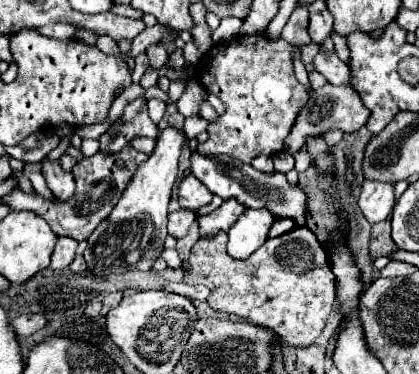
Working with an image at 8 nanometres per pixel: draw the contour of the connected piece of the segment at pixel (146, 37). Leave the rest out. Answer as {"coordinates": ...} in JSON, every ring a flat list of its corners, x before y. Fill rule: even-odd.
{"coordinates":[[156,23,154,27,144,29,144,31,132,41,132,55,136,57,136,55,146,53,146,49,148,49,150,45,160,43,162,37,164,37,164,35,170,35,170,33,176,33,176,31,172,31,172,27,164,27,164,25,160,25,160,23]]}

